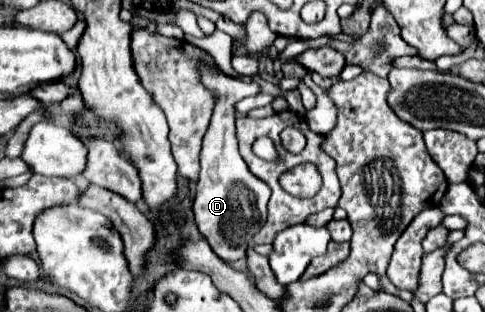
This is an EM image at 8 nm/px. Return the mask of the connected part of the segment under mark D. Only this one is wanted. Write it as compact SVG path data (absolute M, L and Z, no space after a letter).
M201 64L203 84L217 94L215 112L211 118L209 132L203 140L201 150L201 174L197 180L197 196L193 202L195 222L199 232L207 238L213 252L227 264L245 256L245 248L249 246L253 234L267 220L267 200L271 196L269 186L257 180L247 168L237 150L235 136L235 110L233 104L245 96L255 96L261 86L257 82L241 82L227 78L223 74L213 74L209 66Z

